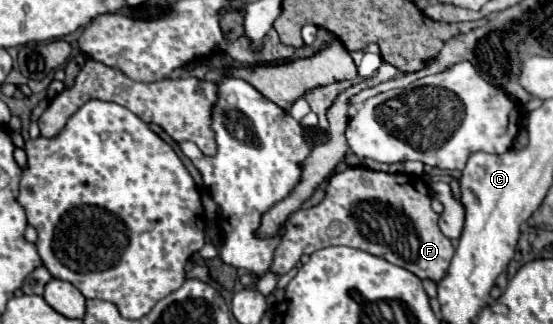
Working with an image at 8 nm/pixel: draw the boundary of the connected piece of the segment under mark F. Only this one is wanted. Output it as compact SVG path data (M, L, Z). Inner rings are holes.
M366 167L334 173L330 177L324 201L312 209L296 211L290 221L286 221L282 243L274 251L272 271L284 275L300 261L302 255L312 255L332 245L346 245L404 267L418 279L430 279L438 283L448 273L454 247L450 239L438 229L438 215L432 211L430 201L432 195L428 185L416 175L392 175L370 171ZM332 221L344 223L344 233L340 237L330 237L326 233Z

